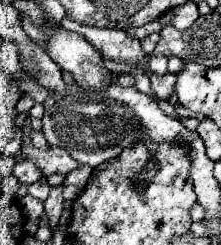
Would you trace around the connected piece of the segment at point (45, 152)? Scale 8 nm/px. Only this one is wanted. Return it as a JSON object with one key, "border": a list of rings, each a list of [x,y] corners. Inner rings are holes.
{"border":[[[22,125],[22,147],[20,147],[20,159],[34,163],[44,175],[60,173],[68,175],[78,167],[78,163],[62,149],[56,145],[50,145],[48,149],[38,149],[30,141],[30,127]]]}

